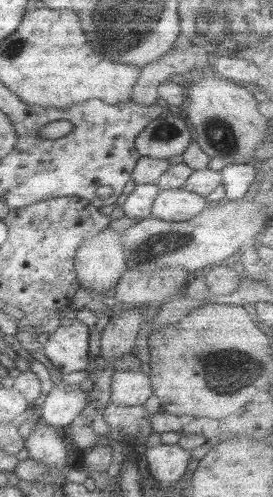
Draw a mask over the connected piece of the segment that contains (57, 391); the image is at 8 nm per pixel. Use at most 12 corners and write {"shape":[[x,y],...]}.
{"shape":[[55,380],[36,419],[56,429],[77,420],[84,396]]}

